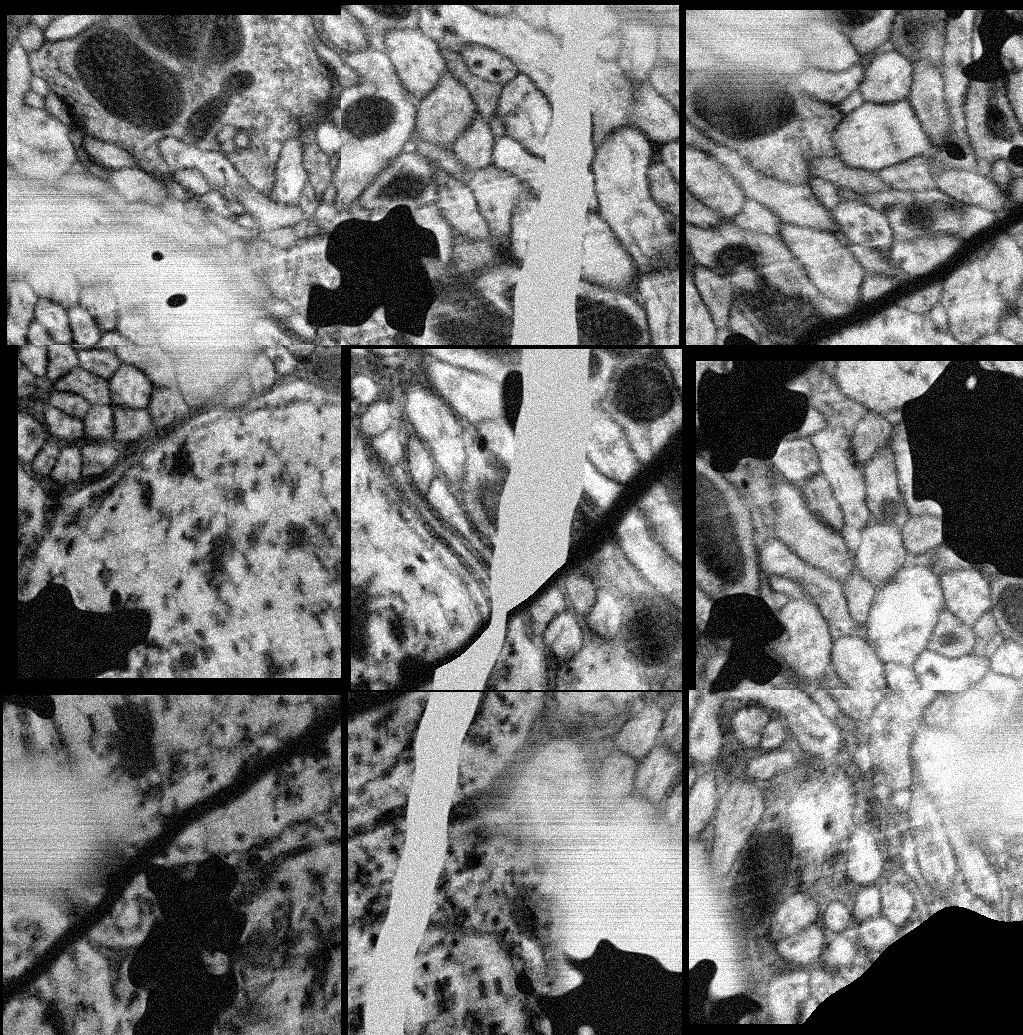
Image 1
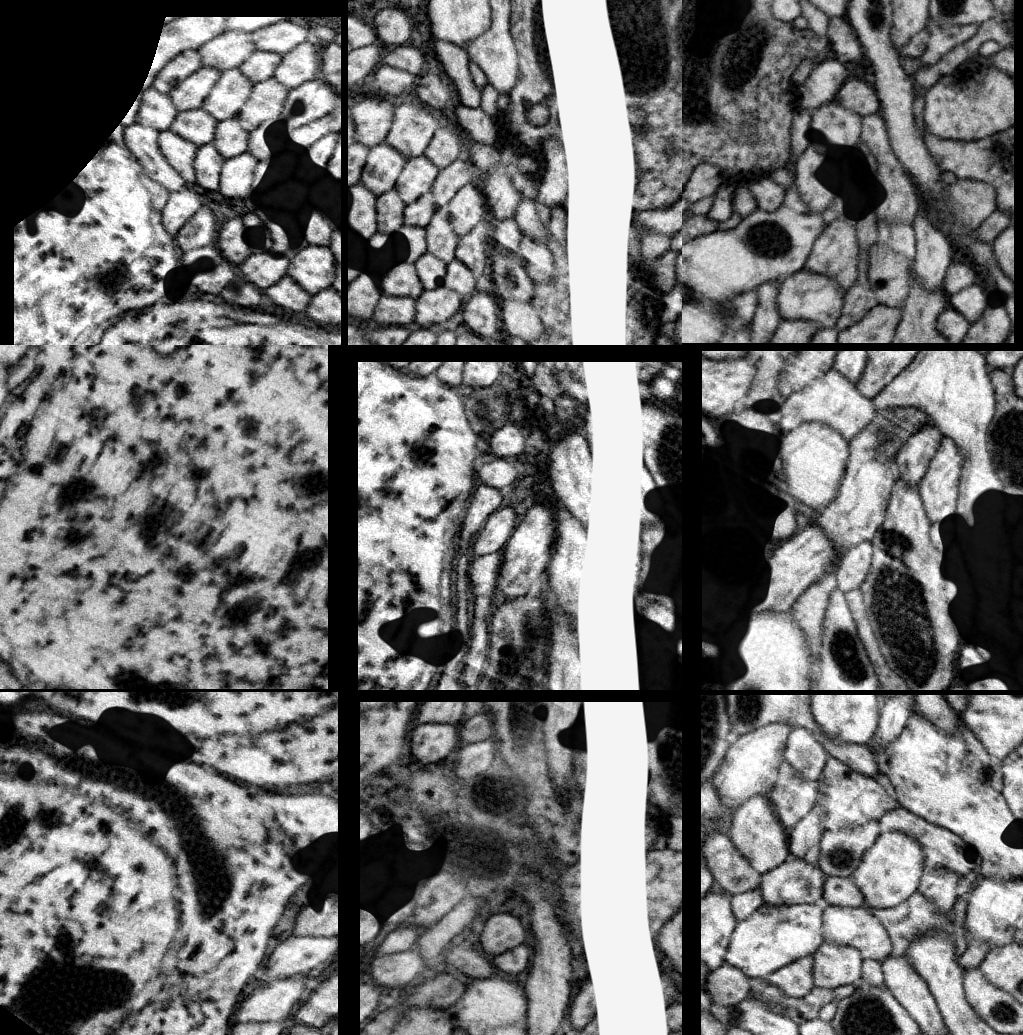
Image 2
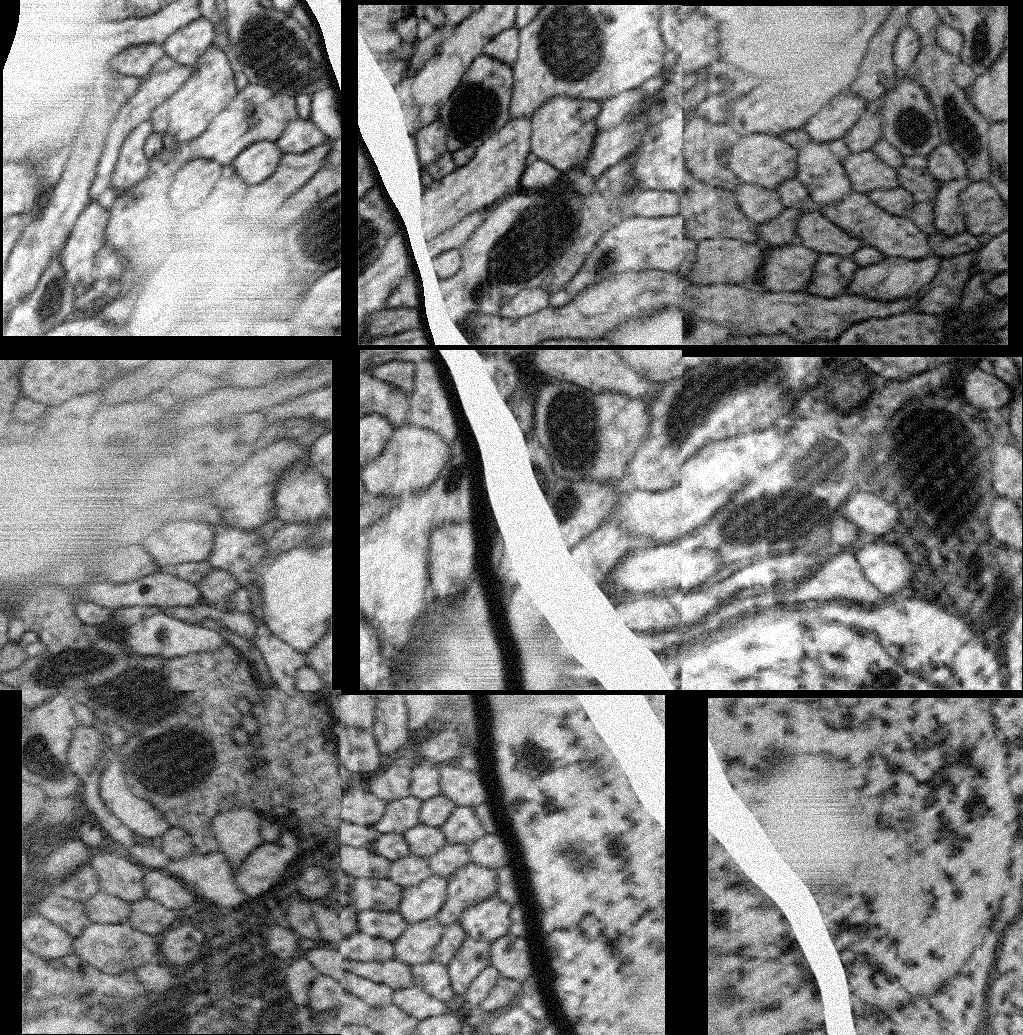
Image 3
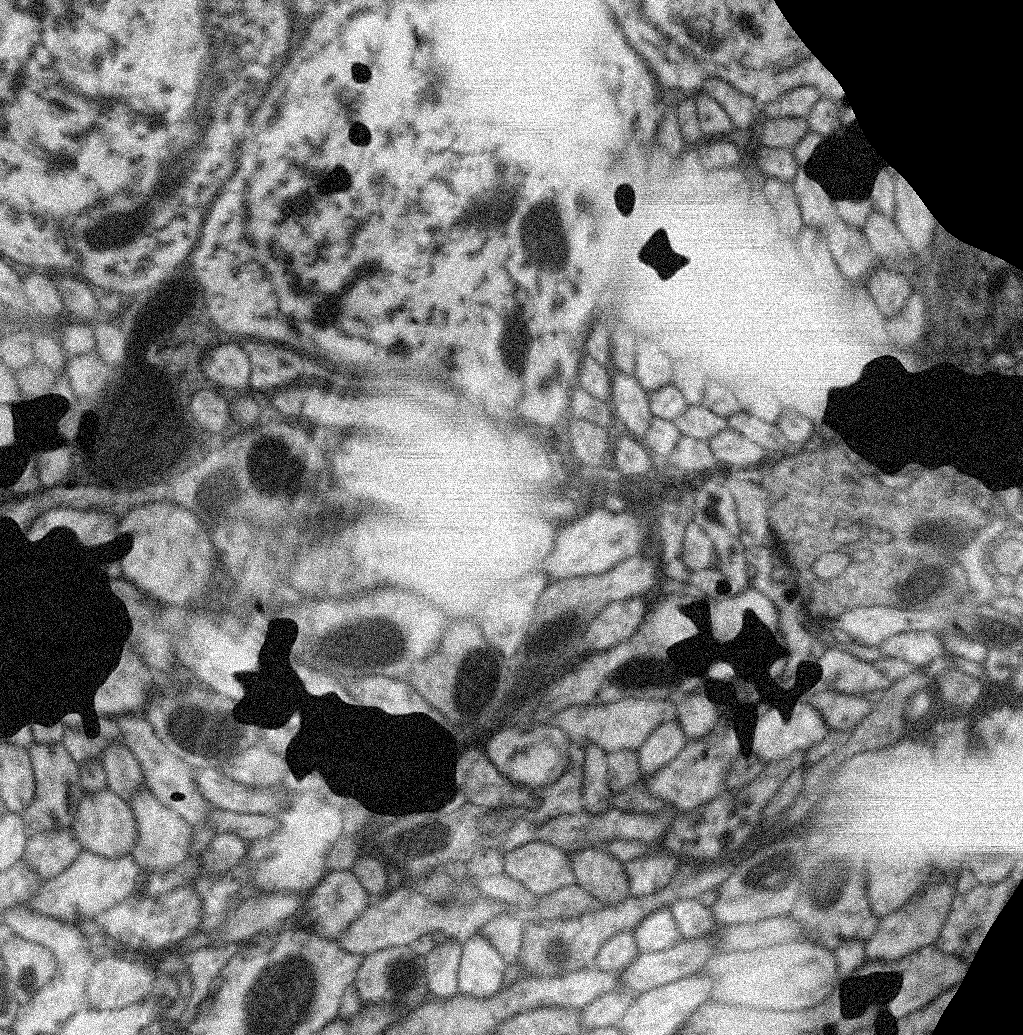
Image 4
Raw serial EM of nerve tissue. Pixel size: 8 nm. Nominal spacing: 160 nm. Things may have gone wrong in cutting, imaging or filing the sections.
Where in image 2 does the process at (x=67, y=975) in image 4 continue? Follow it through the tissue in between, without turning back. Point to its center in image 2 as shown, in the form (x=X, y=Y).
(x=1000, y=911)

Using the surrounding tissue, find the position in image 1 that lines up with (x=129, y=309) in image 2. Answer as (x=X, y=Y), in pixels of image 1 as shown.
(x=30, y=555)

